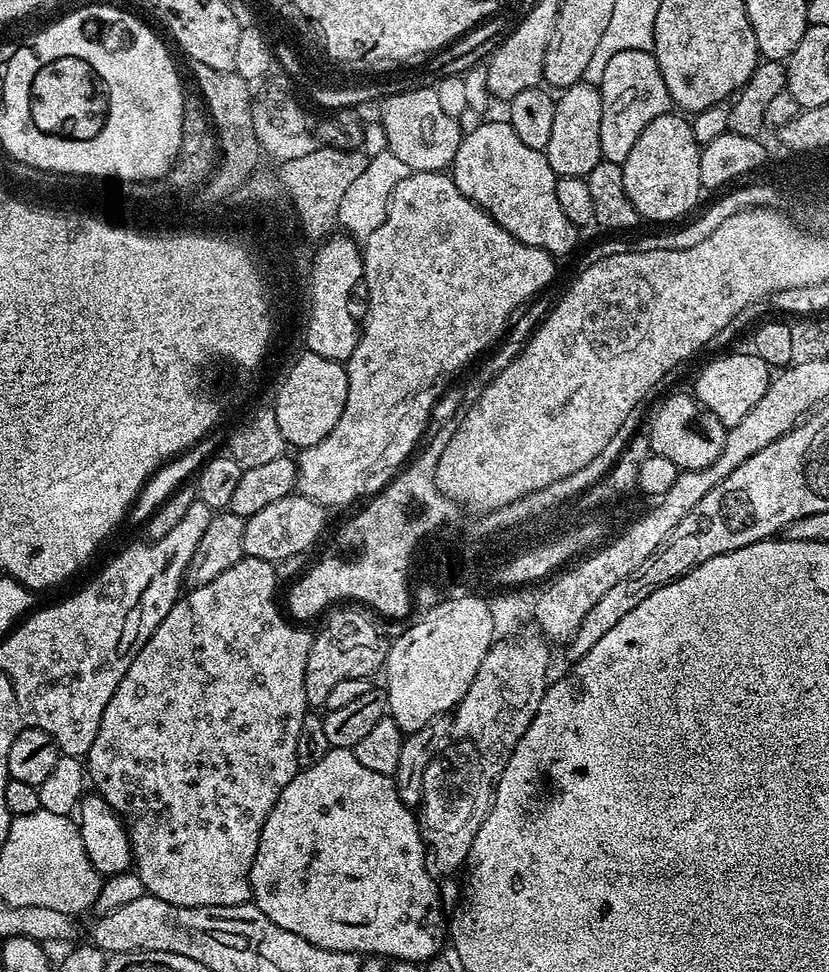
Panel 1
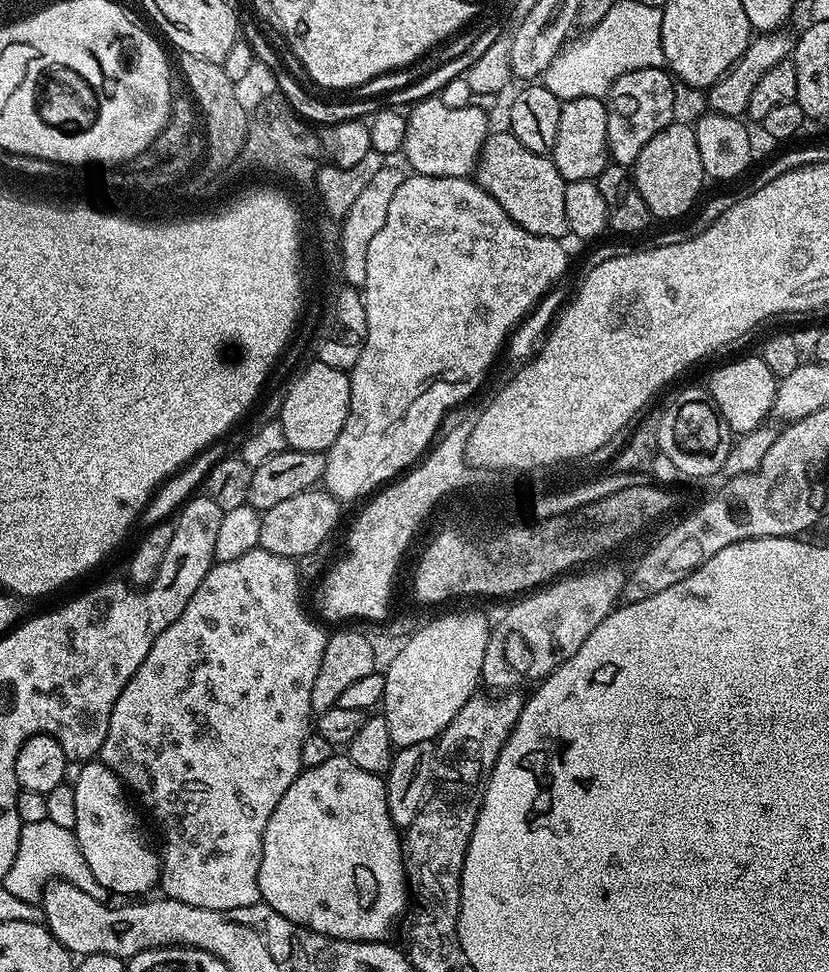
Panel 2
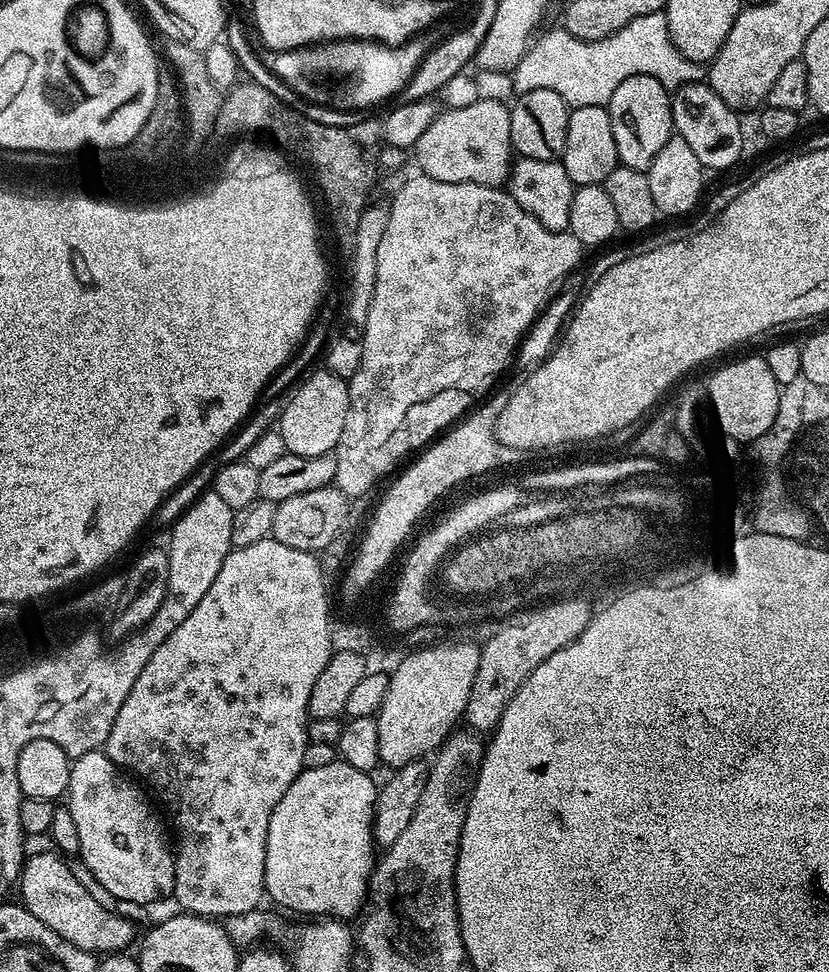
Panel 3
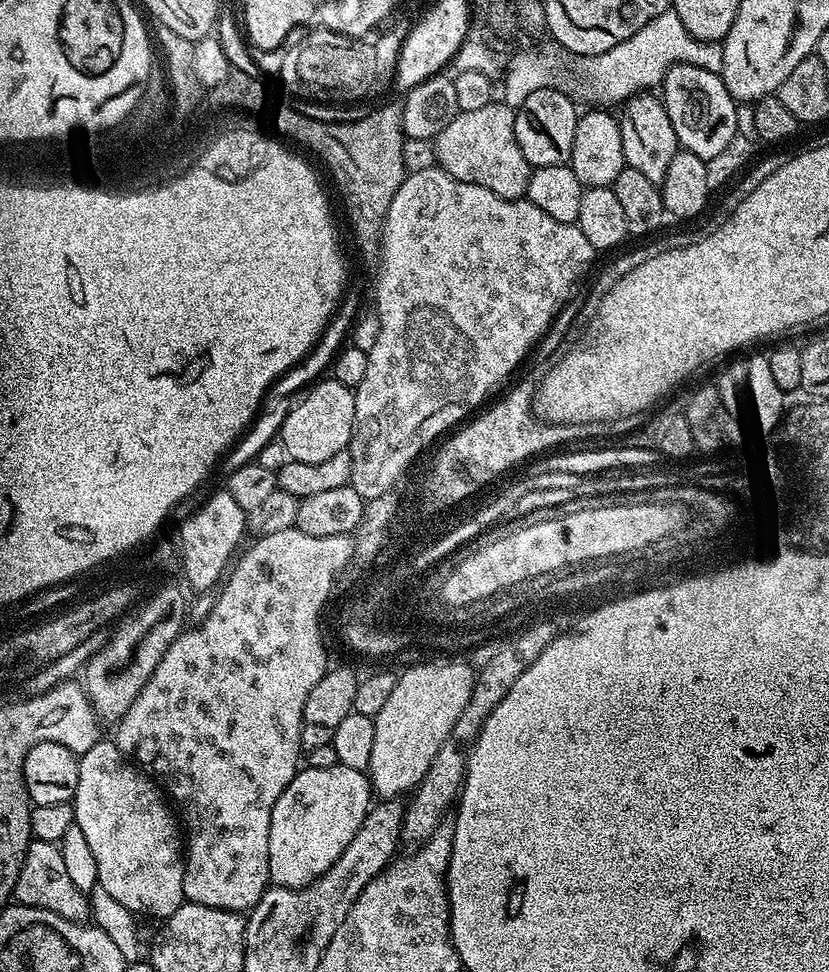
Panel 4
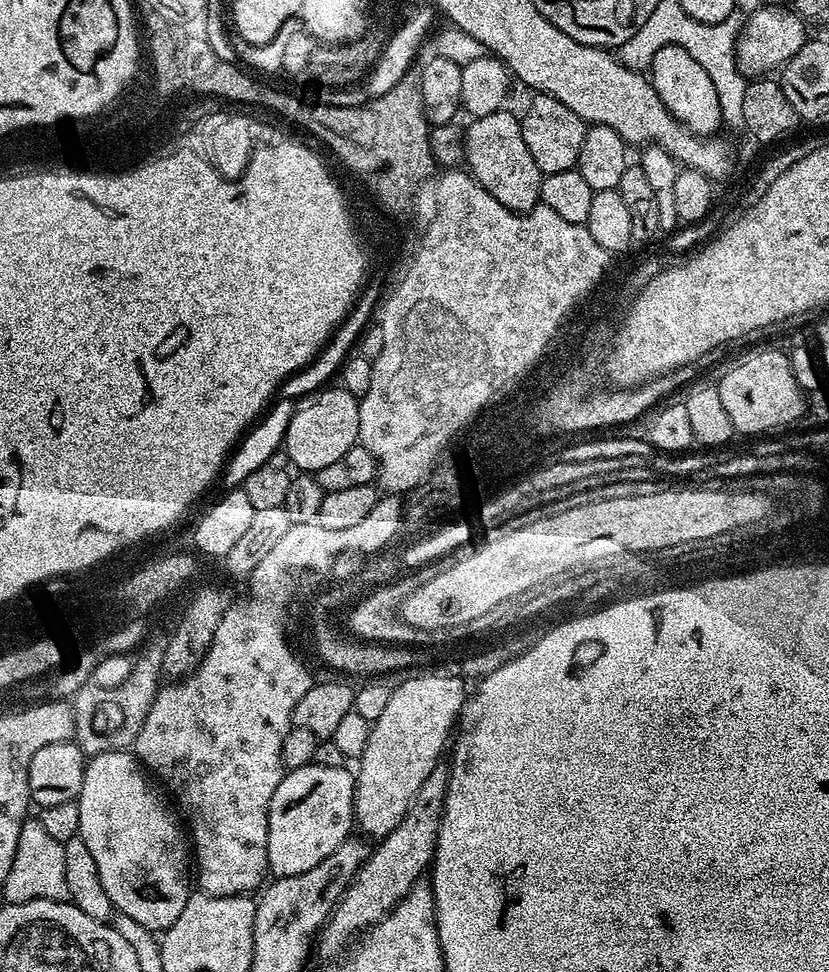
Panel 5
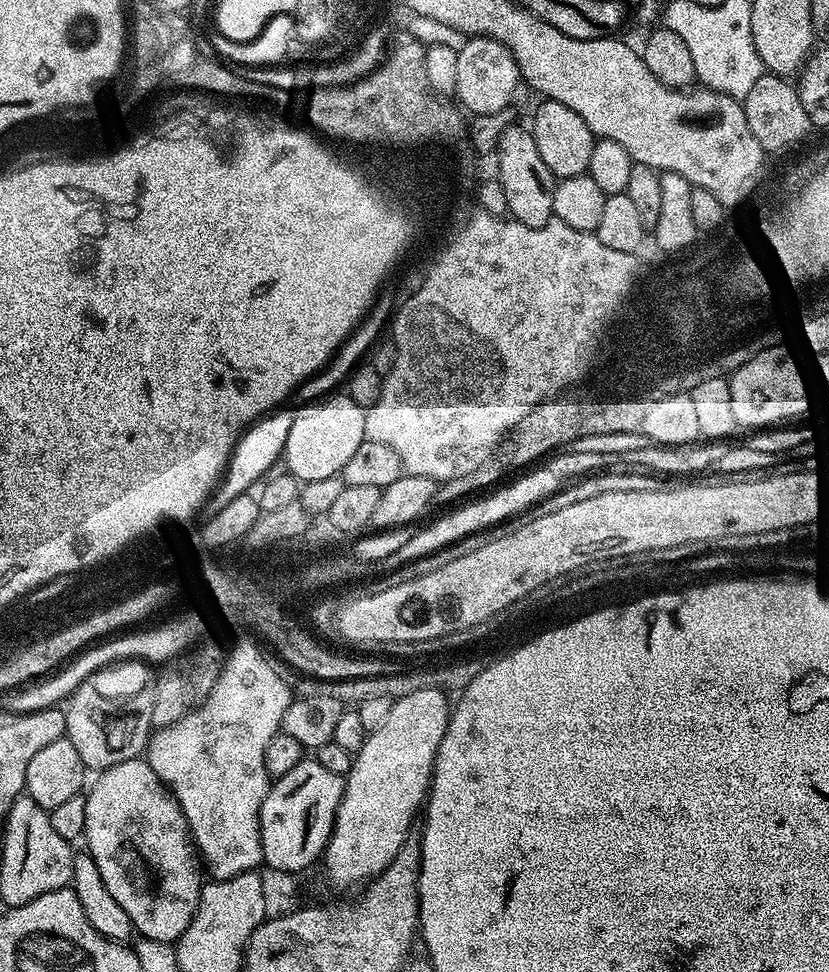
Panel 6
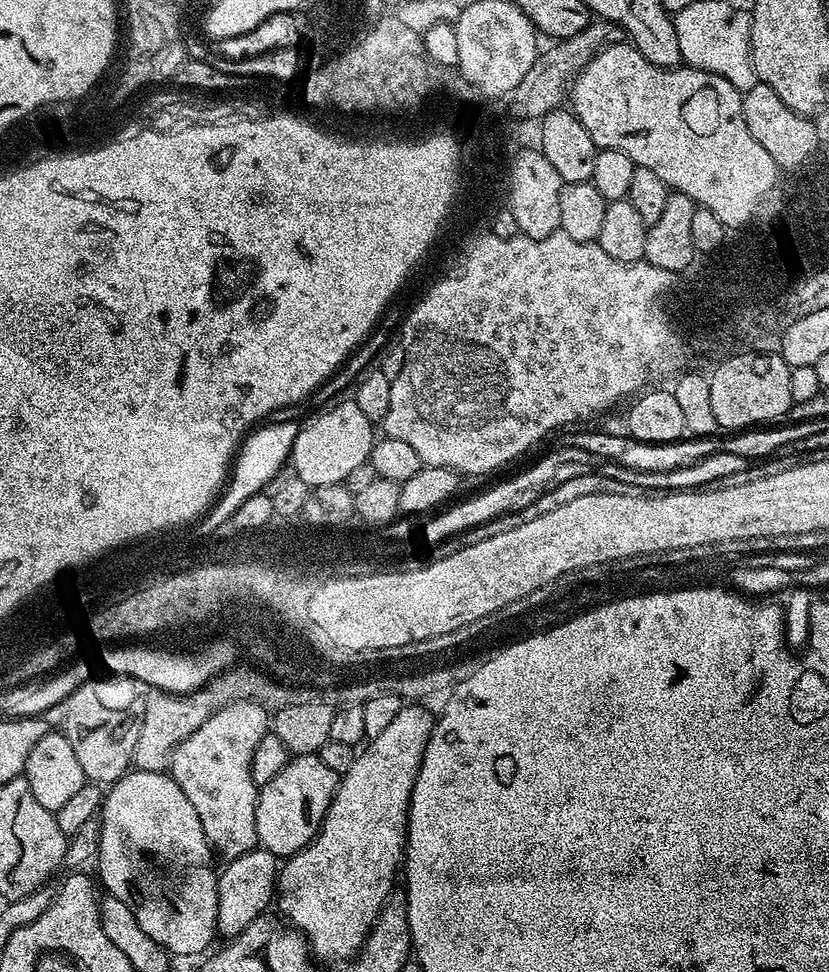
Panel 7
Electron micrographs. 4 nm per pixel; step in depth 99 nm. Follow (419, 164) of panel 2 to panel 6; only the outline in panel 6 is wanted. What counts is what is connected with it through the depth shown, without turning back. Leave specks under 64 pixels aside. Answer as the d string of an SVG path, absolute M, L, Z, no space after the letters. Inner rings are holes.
M508 127L496 143L497 164L500 167L498 184L506 194L511 219L531 228L546 226L553 219L554 190L558 180L548 169L546 162L542 162L542 154L538 154L538 146L534 146L531 131L527 127L518 127Z

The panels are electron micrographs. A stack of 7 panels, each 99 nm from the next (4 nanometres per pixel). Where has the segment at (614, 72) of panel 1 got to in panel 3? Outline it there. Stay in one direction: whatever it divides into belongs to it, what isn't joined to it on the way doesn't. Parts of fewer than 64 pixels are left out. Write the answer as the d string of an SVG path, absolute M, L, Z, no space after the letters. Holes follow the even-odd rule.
M638 74L634 78L626 78L626 82L614 90L606 107L610 114L610 126L614 130L614 146L618 146L619 163L626 168L647 172L650 162L654 162L654 154L658 154L658 150L662 150L674 134L669 89L664 88L658 78Z

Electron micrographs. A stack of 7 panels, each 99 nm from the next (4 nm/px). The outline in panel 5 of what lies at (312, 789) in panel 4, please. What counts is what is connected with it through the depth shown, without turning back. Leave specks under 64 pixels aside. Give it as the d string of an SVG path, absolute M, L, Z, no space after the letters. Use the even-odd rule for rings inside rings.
M313 763L285 771L284 777L278 782L278 790L274 790L274 798L270 798L270 810L268 811L268 866L273 877L306 874L306 870L318 866L318 862L322 862L322 858L330 858L330 854L334 854L334 850L338 850L338 846L342 846L342 842L349 839L351 832L348 831L354 828L356 815L356 776L348 771L347 767L331 768Z

